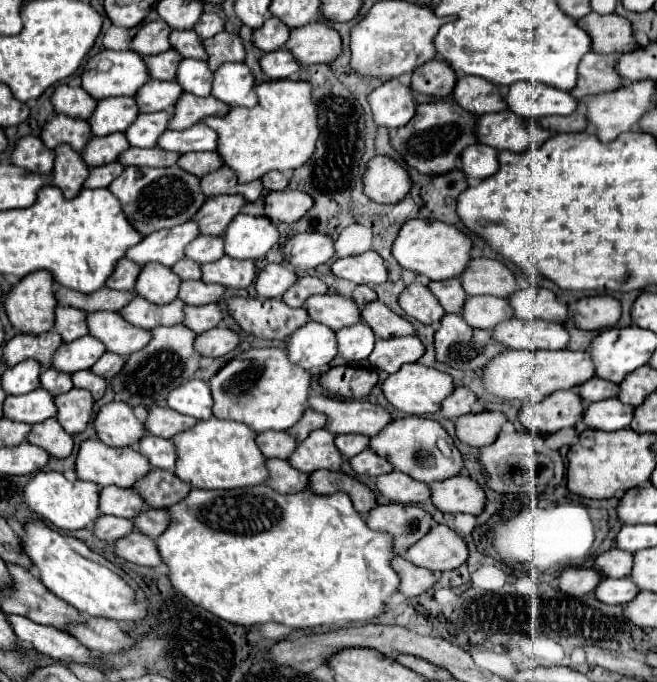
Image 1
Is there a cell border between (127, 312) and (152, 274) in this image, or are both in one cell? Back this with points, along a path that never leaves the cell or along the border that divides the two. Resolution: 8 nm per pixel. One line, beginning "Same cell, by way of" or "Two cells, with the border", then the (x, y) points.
Two cells, with the border (137, 295), (139, 297), (144, 297), (145, 299), (147, 299), (147, 301), (150, 301), (151, 303), (156, 303), (157, 305), (169, 304), (178, 298)

